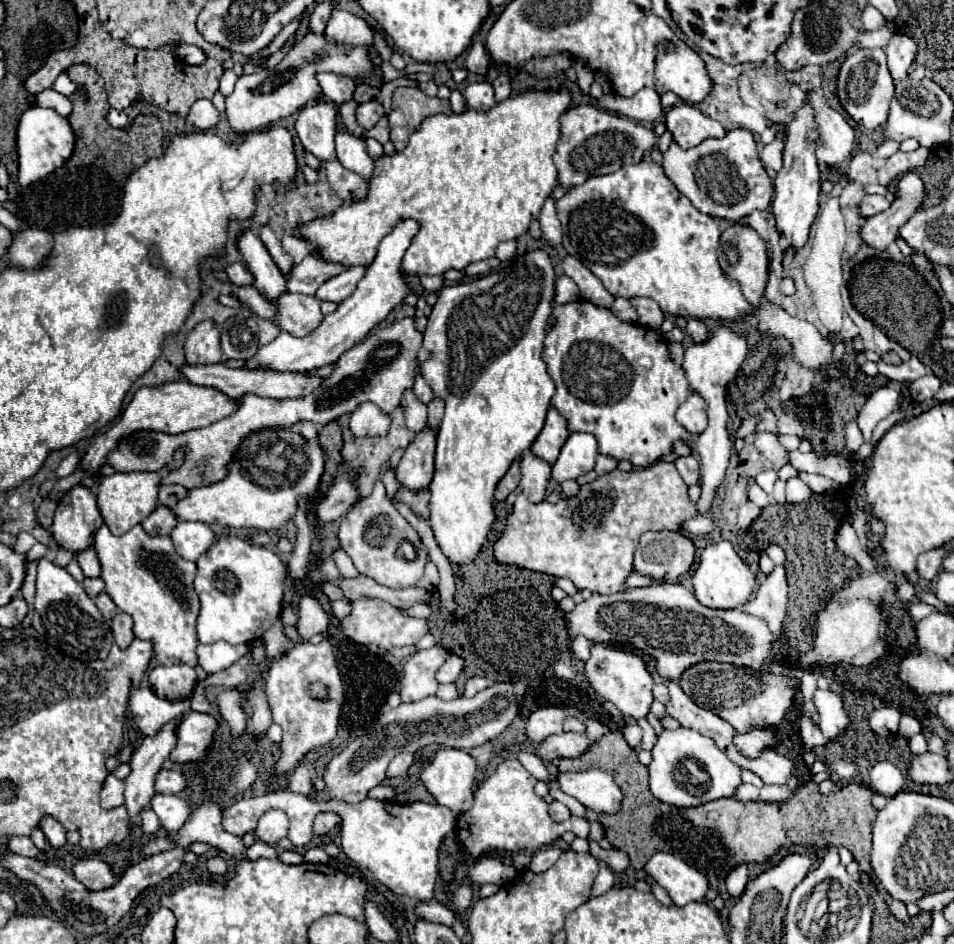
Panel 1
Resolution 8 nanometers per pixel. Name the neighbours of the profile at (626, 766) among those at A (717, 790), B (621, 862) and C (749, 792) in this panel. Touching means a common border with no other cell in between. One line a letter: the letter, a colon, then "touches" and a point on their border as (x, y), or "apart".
A: touches (678, 806)
B: touches (623, 852)
C: touches (742, 800)

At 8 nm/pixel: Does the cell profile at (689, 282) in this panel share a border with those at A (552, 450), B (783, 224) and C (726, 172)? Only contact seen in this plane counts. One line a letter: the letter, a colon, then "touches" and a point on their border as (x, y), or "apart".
A: apart
B: apart
C: touches (684, 194)

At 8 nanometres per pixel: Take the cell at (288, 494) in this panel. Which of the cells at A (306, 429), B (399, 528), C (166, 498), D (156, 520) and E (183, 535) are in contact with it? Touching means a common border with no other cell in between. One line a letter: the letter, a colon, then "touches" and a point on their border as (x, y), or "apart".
A: touches (301, 435)
B: apart
C: touches (179, 499)
D: touches (173, 513)
E: touches (197, 521)

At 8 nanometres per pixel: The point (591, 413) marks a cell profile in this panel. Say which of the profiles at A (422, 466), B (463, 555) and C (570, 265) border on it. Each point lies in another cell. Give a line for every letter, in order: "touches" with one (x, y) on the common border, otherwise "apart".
A: apart
B: touches (543, 359)
C: touches (593, 303)

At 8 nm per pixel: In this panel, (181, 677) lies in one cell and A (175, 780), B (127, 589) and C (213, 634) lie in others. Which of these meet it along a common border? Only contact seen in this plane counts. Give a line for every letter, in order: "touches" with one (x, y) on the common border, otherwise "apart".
A: apart
B: touches (177, 663)
C: apart

